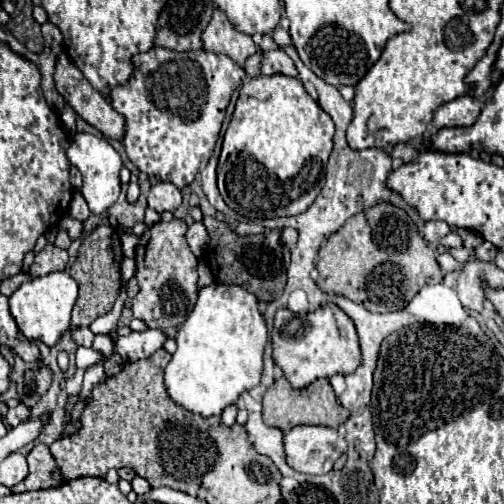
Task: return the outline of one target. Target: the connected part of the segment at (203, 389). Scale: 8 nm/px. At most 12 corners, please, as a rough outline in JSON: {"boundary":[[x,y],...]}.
{"boundary":[[201,288],[165,368],[169,398],[221,416],[261,380],[255,296]]}

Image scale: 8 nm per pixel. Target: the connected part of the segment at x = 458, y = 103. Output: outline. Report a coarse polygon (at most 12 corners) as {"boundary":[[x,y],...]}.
{"boundary":[[463,94],[435,110],[437,130],[471,126],[481,100]]}

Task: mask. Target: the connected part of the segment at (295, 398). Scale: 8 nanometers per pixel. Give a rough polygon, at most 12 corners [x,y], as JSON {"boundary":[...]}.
{"boundary":[[285,378],[263,396],[263,420],[337,428],[349,418],[327,378],[299,392]]}

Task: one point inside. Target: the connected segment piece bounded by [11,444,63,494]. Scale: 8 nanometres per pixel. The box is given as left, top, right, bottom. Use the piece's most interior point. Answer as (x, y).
(42, 465)

